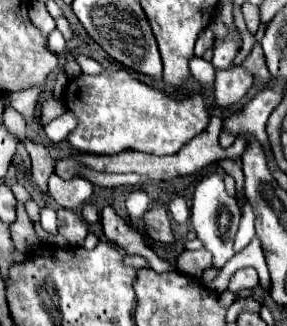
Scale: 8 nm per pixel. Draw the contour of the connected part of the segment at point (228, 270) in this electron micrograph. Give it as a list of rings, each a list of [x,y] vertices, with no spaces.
[[[253,238],[249,242],[247,248],[243,248],[241,252],[237,252],[219,272],[219,276],[209,284],[209,288],[215,288],[215,292],[223,294],[227,290],[227,282],[231,278],[233,272],[241,270],[241,268],[255,268],[257,274],[259,274],[259,284],[264,291],[264,296],[269,293],[271,286],[270,275],[267,266],[265,266],[265,256],[263,256],[263,248],[261,248],[261,242],[259,238]]]

